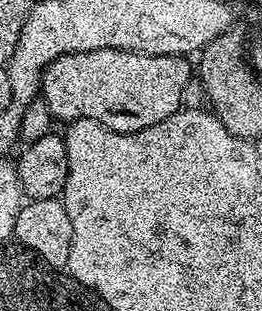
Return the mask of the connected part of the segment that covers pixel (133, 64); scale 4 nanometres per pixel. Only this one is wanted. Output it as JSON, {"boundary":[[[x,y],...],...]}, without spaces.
{"boundary":[[[90,50],[78,54],[59,56],[49,64],[42,81],[42,101],[63,122],[94,118],[115,132],[137,132],[170,118],[170,114],[180,111],[184,103],[186,82],[194,78],[194,68],[187,64],[183,55],[143,56],[141,52],[123,52],[122,50]]]}

